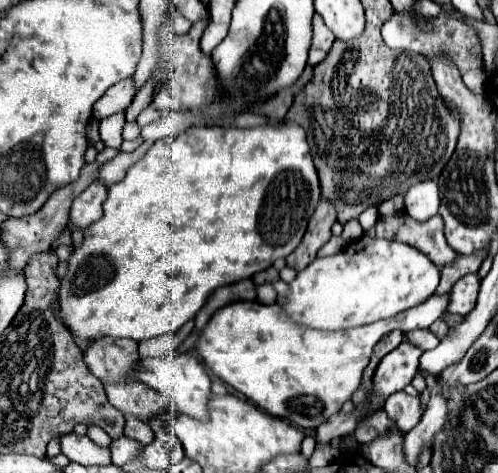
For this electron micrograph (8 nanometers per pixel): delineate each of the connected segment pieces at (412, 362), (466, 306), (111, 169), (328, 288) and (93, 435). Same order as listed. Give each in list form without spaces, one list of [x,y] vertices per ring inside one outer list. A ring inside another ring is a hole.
[[[404,339],[394,351],[390,351],[378,365],[374,375],[374,393],[370,407],[380,407],[388,395],[402,391],[418,371],[418,359],[424,351]]]
[[[476,273],[456,281],[456,285],[450,291],[450,303],[448,303],[446,313],[450,313],[450,315],[470,313],[474,309],[474,305],[476,305],[478,287],[480,287],[480,279],[478,279]]]
[[[144,141],[136,151],[130,153],[118,152],[118,155],[116,155],[112,161],[104,163],[104,165],[98,169],[96,181],[102,181],[104,185],[112,185],[112,183],[120,181],[120,179],[126,175],[128,167],[144,157],[145,153],[150,149],[150,145],[152,145],[150,141]]]
[[[364,235],[336,255],[316,257],[290,283],[290,295],[278,297],[278,305],[298,325],[320,329],[320,331],[344,331],[344,329],[368,325],[380,319],[390,319],[410,307],[420,305],[430,295],[434,295],[438,281],[440,281],[440,269],[424,253],[416,251],[412,245],[402,241],[390,241],[390,239]]]
[[[88,425],[88,437],[92,441],[102,441],[102,447],[110,447],[110,443],[112,443],[110,435],[102,427],[98,427],[98,425]]]

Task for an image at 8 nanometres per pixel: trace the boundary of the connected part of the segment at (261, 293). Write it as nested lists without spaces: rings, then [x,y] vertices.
[[[268,283],[268,285],[260,285],[260,287],[256,289],[256,293],[258,293],[258,297],[256,297],[258,303],[264,303],[264,305],[270,303],[270,305],[272,305],[272,303],[276,301],[276,291],[272,289],[270,283]]]

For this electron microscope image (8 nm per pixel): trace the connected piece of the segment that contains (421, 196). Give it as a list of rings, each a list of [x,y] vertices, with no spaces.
[[[420,181],[406,193],[406,213],[416,221],[426,221],[438,213],[438,181]]]

